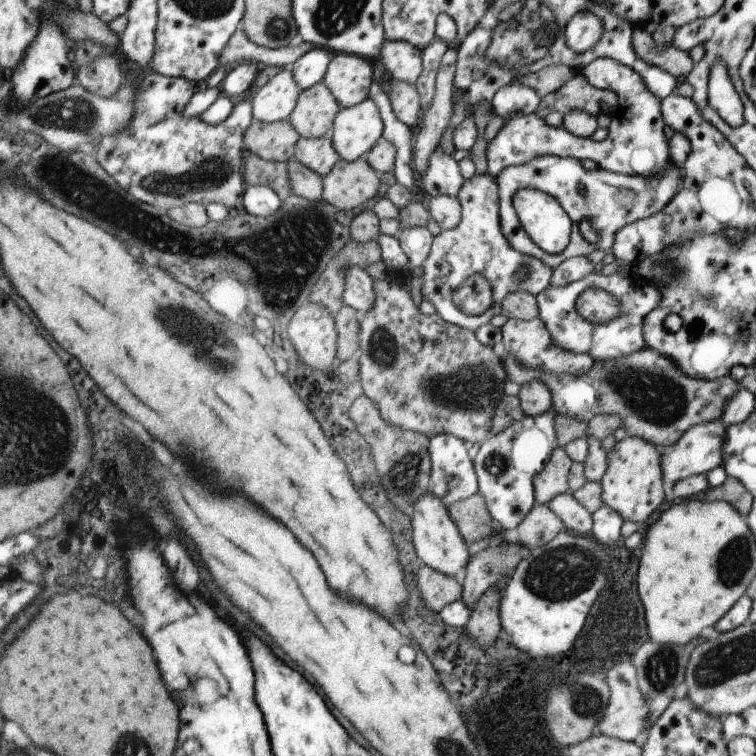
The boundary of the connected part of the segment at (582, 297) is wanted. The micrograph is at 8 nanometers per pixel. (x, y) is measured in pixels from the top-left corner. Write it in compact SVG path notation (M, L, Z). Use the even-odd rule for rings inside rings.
M589 287L577 295L575 310L591 324L605 324L616 319L621 312L619 301L606 290Z

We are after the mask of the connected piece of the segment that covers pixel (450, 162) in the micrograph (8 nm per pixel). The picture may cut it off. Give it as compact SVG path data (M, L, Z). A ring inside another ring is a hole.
M437 144L427 159L425 170L418 176L423 190L431 197L455 197L463 182L455 164L457 162L453 160L452 154L443 152Z

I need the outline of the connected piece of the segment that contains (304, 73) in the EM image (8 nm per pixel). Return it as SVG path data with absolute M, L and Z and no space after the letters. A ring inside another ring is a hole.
M309 47L293 64L295 80L303 91L325 78L325 66L329 66L332 54L320 47Z

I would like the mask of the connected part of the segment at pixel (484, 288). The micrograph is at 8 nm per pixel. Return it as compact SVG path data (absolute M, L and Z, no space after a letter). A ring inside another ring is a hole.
M471 275L455 288L452 303L459 312L470 317L478 317L492 306L492 290L481 276Z

